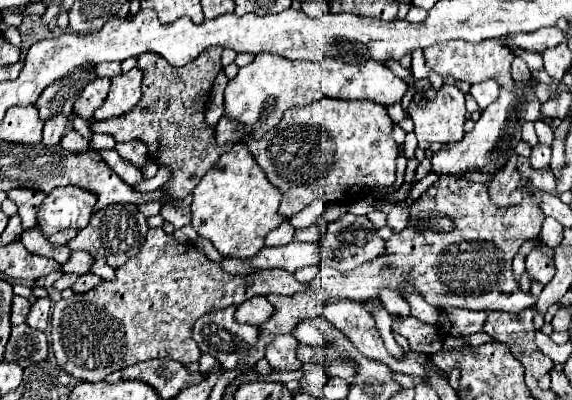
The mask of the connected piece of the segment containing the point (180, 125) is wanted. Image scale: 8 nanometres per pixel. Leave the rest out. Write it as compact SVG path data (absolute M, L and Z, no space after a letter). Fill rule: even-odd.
M211 46L183 68L167 64L163 56L155 56L153 52L137 56L137 68L143 72L143 98L131 112L127 112L127 116L123 116L123 128L111 128L111 120L95 122L95 132L113 134L117 142L143 140L149 156L173 170L171 180L163 184L163 188L167 188L171 196L179 196L179 200L189 196L211 164L215 164L215 160L219 160L221 154L233 146L225 144L225 148L219 148L215 140L211 140L213 128L203 122L203 110L209 102L211 84L221 70L221 52L223 48Z

